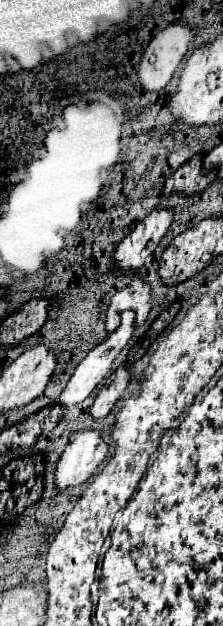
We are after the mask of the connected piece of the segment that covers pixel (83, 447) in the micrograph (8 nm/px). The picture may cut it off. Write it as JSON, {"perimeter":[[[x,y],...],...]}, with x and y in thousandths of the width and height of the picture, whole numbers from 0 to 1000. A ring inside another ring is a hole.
{"perimeter":[[[359,688],[332,704],[314,704],[260,736],[242,772],[260,781],[332,778],[377,772],[439,743],[475,733],[493,708],[448,688]]]}

